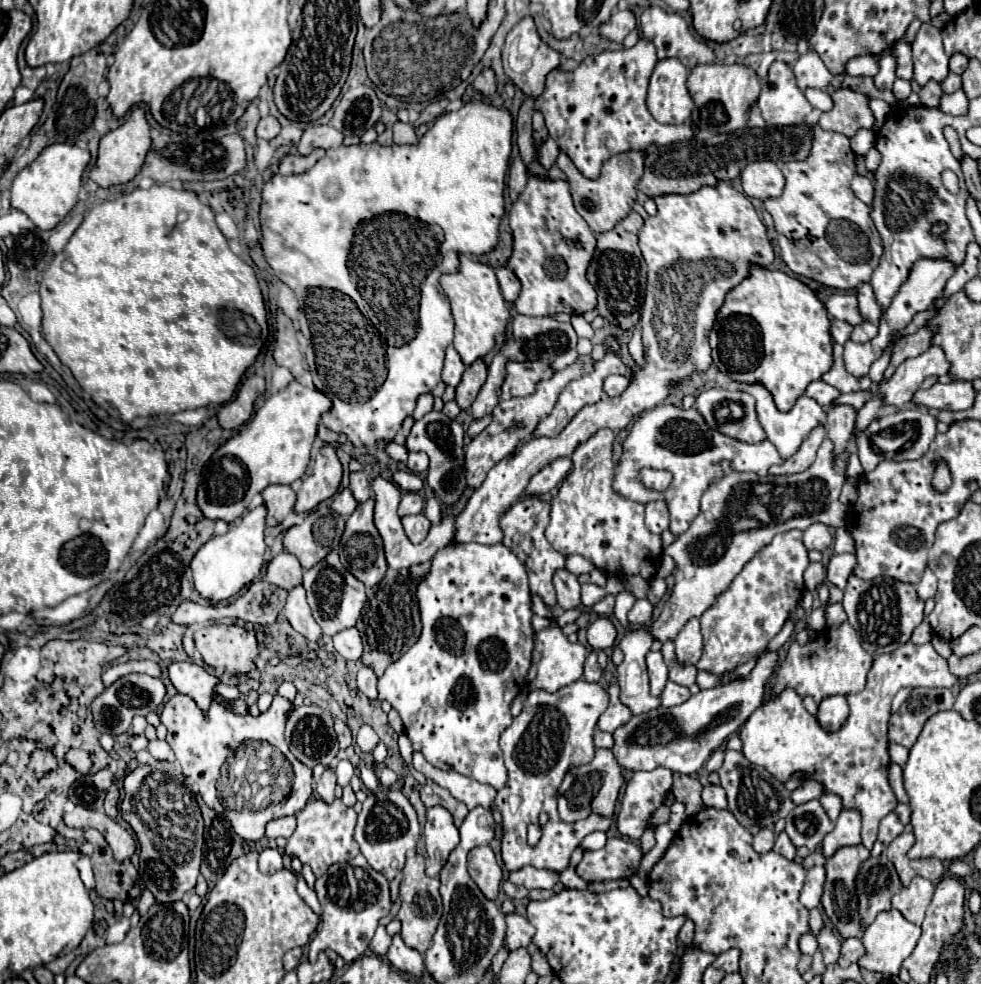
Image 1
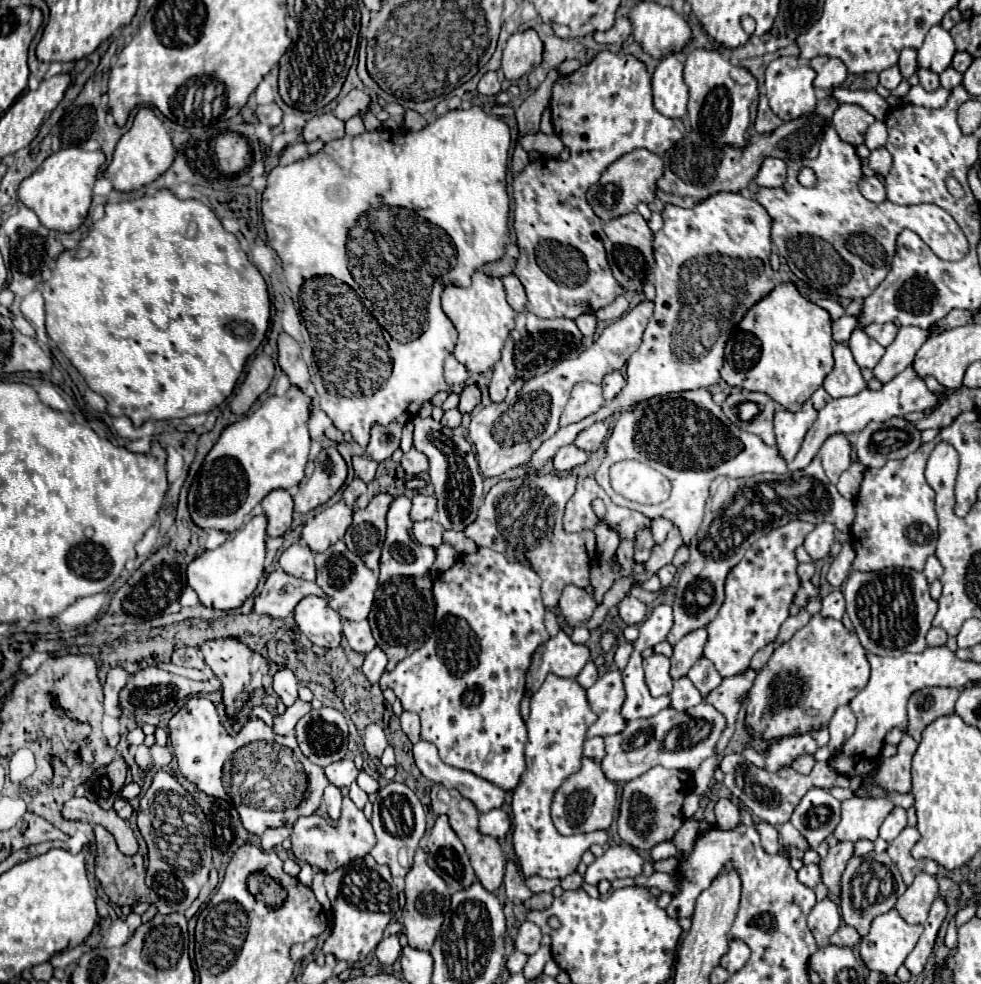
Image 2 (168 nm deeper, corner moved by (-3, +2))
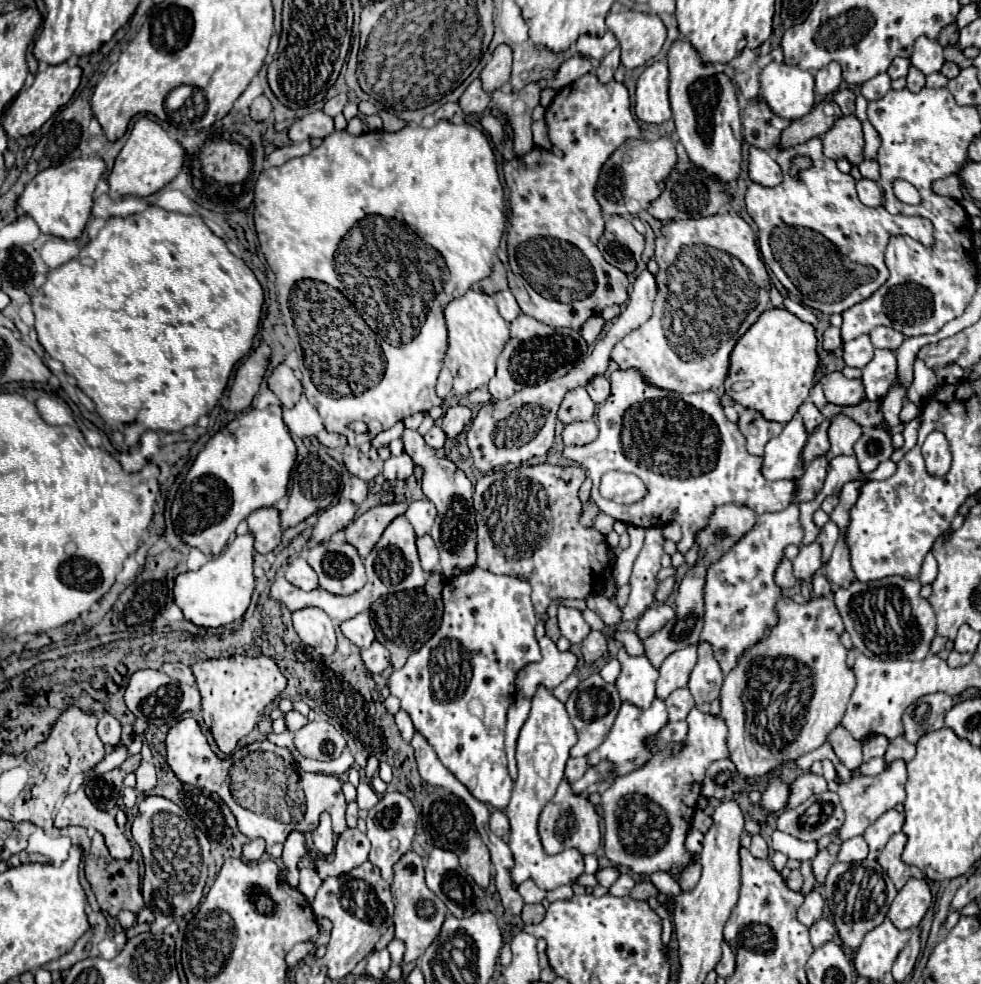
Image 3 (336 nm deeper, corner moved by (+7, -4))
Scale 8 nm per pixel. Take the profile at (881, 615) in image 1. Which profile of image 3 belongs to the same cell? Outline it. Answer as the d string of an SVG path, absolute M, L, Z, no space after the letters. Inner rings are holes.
M900 575L876 581L852 581L848 587L838 587L836 607L852 637L854 647L870 659L910 659L920 661L930 651L930 641L936 635L936 619L928 599L920 597L920 583Z

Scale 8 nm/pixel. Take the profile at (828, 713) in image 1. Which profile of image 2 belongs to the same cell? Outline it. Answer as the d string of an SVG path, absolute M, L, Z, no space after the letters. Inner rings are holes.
M842 705L836 709L828 729L830 729L830 741L824 749L818 749L818 753L814 755L816 761L828 761L836 753L836 749L840 749L844 745L844 741L854 733L856 717L854 717L850 705Z

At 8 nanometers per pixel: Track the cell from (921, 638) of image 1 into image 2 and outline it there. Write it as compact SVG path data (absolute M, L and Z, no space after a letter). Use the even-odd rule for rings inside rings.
M932 627L930 631L928 631L928 637L926 637L926 641L928 641L928 647L938 647L938 645L946 645L946 633L944 633L944 629L938 629L938 627Z

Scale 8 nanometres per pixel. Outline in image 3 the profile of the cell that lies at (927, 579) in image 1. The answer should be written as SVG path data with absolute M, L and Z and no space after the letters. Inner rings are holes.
M928 553L926 559L924 559L924 565L922 565L922 571L920 571L920 583L922 585L932 585L934 579L936 579L936 573L938 573L936 559L934 559L932 553Z

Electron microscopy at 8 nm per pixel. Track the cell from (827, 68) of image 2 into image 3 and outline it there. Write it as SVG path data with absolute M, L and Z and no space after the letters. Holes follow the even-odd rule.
M830 63L830 65L822 67L822 69L818 69L814 73L814 79L816 79L816 93L818 95L834 93L842 83L842 75L840 75L838 63Z

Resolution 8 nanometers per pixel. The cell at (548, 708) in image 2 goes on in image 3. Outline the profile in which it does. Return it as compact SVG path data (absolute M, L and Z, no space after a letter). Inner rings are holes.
M538 685L532 697L530 715L524 727L520 729L518 747L516 747L518 779L512 789L512 799L506 807L506 815L510 819L508 845L516 861L512 869L512 879L516 885L520 885L526 879L532 879L540 889L550 891L560 885L570 885L580 873L584 873L584 861L578 849L572 847L572 849L564 849L558 855L548 855L542 849L542 843L538 837L538 815L542 807L554 797L554 791L564 779L564 767L570 757L568 751L576 741L578 741L576 729L570 723L564 703L558 701L550 689L546 689L544 685Z

